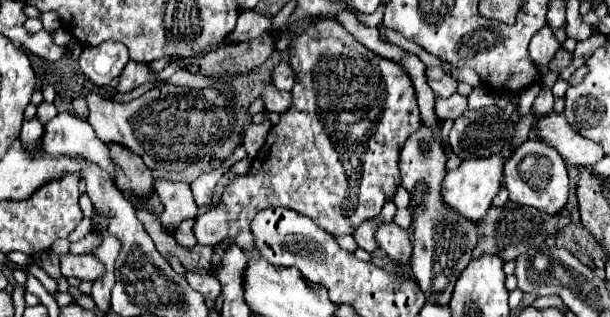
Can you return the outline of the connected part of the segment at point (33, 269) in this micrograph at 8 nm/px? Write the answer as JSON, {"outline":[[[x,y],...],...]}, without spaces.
{"outline":[[[31,264],[27,268],[28,272],[35,276],[52,296],[54,295],[54,293],[56,293],[56,281],[51,278],[44,270],[42,270],[37,264]]]}

